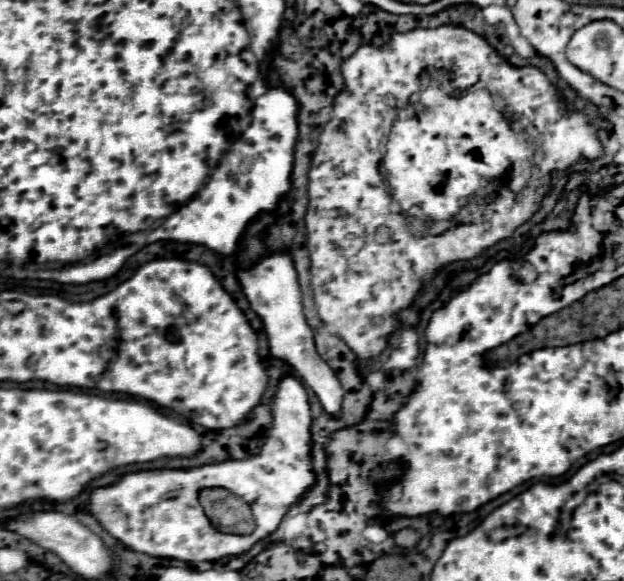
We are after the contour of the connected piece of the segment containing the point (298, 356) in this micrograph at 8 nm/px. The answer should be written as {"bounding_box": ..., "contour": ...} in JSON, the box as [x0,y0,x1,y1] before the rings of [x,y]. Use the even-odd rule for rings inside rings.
{"bounding_box":[237,250,345,418],"contour":[[[287,250],[261,256],[251,268],[239,270],[237,278],[241,282],[243,294],[251,304],[251,310],[263,320],[271,354],[295,370],[295,374],[303,380],[303,384],[317,394],[327,414],[331,414],[333,418],[339,418],[345,392],[335,372],[315,350],[313,332],[303,314],[303,294],[297,280],[297,270],[293,266],[293,256]]]}

